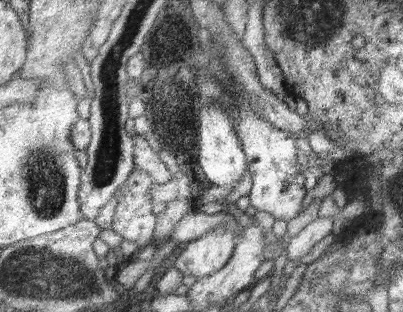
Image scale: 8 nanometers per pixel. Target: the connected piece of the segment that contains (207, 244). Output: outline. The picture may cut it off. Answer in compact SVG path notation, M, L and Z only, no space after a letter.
M222 225L188 244L176 259L175 268L184 276L194 276L197 280L210 277L230 263L236 246L236 233L228 231L228 225Z

